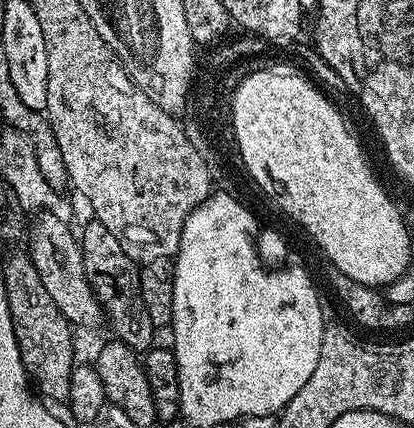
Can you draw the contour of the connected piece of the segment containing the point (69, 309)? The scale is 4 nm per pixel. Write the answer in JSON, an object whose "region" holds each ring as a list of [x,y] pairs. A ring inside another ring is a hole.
{"region":[[[42,213],[28,227],[28,254],[36,265],[36,273],[40,273],[40,281],[44,281],[44,289],[48,289],[52,301],[64,313],[64,317],[75,328],[103,326],[104,312],[98,296],[90,287],[90,279],[84,269],[82,244],[73,231],[58,213]]]}

